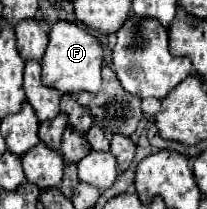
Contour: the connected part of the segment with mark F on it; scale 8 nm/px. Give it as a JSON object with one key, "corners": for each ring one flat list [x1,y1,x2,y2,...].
{"corners":[[57,21,49,31,49,45,41,59,45,85,55,87,61,93,79,91,99,91,101,89,101,67,103,67,103,47,97,37,89,33,87,27,73,21]]}

